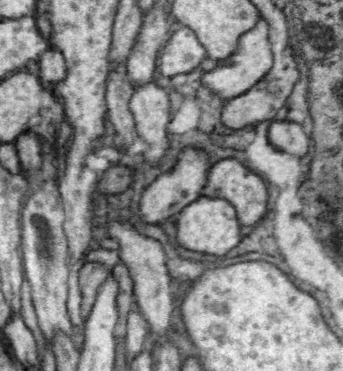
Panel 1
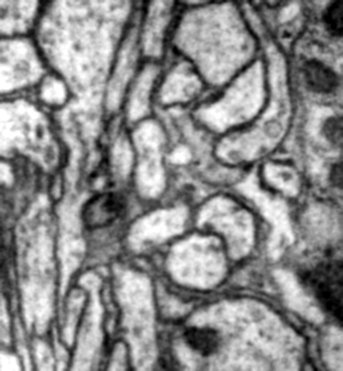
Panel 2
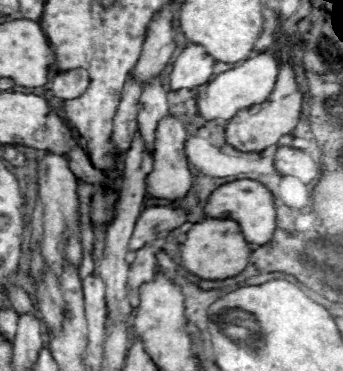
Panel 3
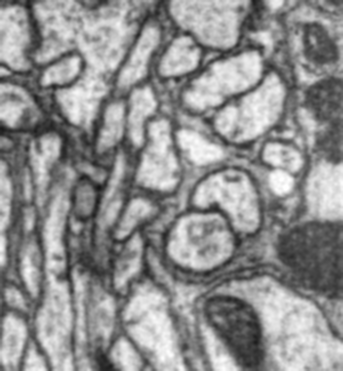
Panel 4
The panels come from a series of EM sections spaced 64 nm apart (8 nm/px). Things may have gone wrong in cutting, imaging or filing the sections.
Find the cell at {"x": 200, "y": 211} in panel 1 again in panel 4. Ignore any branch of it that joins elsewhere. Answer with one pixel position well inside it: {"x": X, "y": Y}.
{"x": 201, "y": 242}

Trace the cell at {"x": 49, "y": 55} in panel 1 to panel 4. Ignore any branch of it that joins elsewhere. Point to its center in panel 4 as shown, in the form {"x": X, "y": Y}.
{"x": 65, "y": 71}

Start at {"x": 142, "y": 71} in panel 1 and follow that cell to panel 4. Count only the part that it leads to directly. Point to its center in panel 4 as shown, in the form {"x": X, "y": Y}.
{"x": 143, "y": 103}

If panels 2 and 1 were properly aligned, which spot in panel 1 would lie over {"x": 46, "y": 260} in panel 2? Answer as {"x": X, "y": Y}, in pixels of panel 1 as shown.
{"x": 56, "y": 238}

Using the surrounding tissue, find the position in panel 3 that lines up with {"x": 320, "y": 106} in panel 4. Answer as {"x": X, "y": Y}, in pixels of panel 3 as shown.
{"x": 329, "y": 116}

